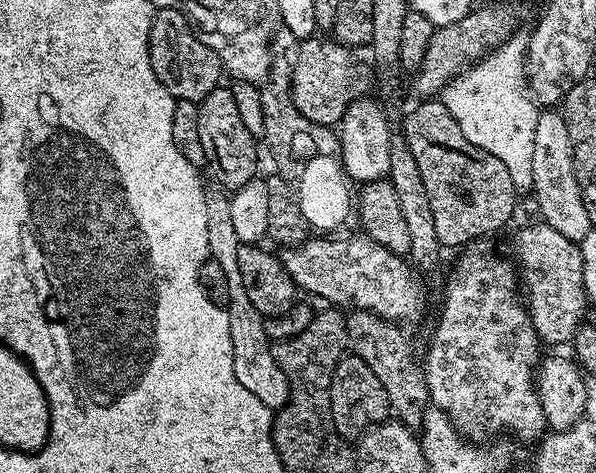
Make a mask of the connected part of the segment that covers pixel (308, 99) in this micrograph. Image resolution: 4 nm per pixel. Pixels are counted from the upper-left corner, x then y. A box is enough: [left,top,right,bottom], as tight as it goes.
[292,36,358,127]

